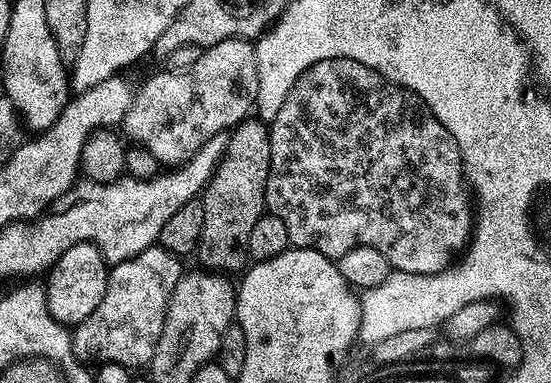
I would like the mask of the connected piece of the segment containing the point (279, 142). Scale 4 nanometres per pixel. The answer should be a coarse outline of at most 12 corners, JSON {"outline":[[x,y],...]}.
{"outline":[[314,62],[269,123],[291,246],[440,274],[473,237],[457,140]]}

